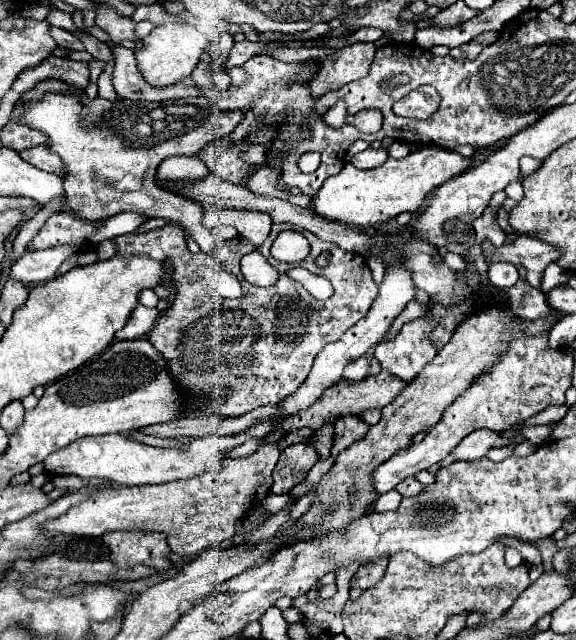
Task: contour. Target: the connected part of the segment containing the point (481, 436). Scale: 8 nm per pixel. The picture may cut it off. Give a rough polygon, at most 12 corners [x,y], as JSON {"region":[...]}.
{"region":[[495,431],[469,433],[451,455],[459,461],[475,461],[491,447],[523,441],[523,435],[505,439]]}

